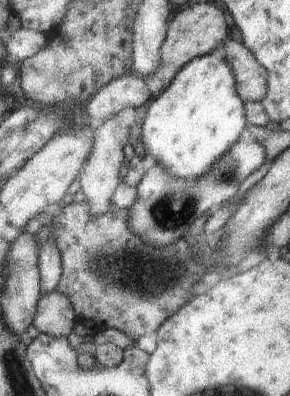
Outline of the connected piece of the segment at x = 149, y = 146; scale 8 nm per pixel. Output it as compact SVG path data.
M223 49L198 56L190 60L167 89L147 108L143 118L142 141L147 154L151 154L174 177L183 179L198 179L214 167L218 160L233 148L239 140L239 134L245 128L245 111L243 100L239 96L234 70L227 62Z

